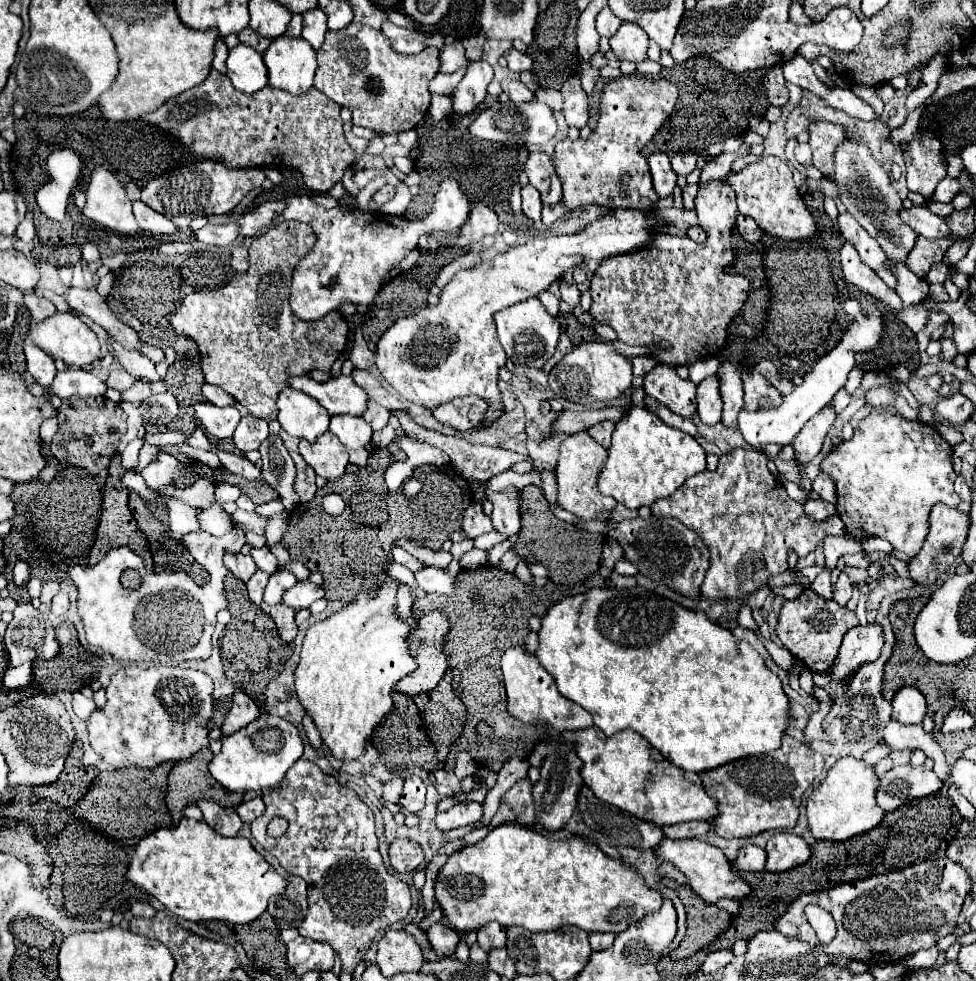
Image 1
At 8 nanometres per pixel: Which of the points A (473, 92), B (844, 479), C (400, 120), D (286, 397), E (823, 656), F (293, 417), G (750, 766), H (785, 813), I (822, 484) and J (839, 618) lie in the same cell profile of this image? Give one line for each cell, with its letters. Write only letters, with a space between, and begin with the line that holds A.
A
B
C
D F
E J
G H
I

